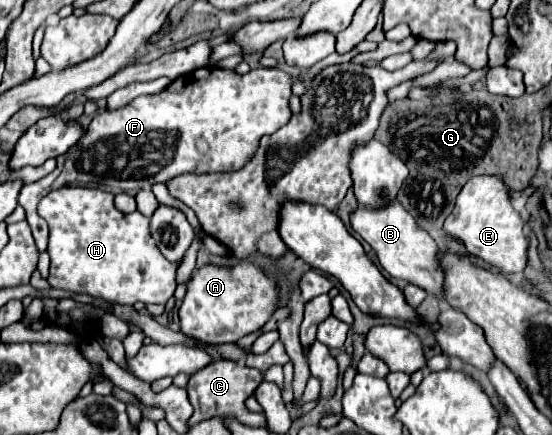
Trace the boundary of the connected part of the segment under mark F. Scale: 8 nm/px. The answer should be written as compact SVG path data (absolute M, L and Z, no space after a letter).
M203 67L175 79L167 89L163 89L157 95L135 97L135 101L131 101L131 105L125 105L123 109L105 109L103 113L95 115L87 129L87 137L83 137L83 141L77 143L79 147L75 145L73 149L69 149L69 153L59 155L53 173L35 183L27 183L19 193L19 205L27 213L27 223L31 225L39 253L47 249L49 228L45 219L39 217L37 205L47 193L67 183L73 183L75 179L79 183L95 181L95 185L103 189L139 191L149 189L155 183L165 183L183 173L217 173L241 169L255 153L259 139L263 135L275 133L291 119L289 97L291 77L285 71L251 69L247 75L239 75L235 71L225 71L219 67Z

